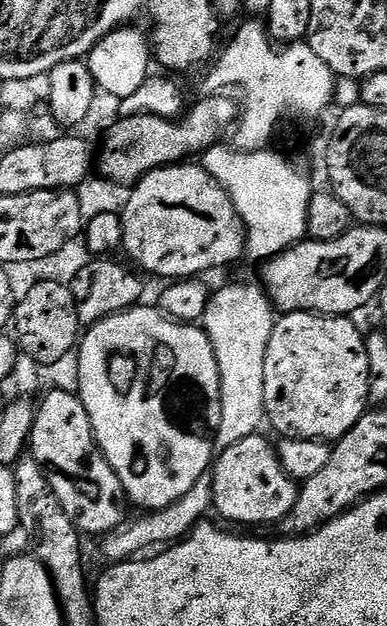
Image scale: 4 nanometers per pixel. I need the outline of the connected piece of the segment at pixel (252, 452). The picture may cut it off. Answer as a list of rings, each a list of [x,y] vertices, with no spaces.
[[[259,432],[244,436],[232,448],[221,451],[212,466],[212,478],[209,493],[212,506],[222,518],[230,522],[239,522],[242,526],[266,526],[269,522],[280,524],[292,512],[298,499],[299,483],[288,477],[278,459],[275,443]]]

